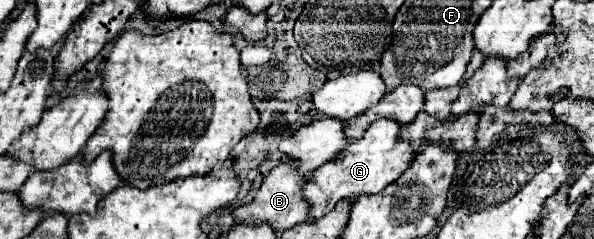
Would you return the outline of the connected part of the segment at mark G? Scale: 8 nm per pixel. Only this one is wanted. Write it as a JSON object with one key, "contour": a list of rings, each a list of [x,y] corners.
{"contour":[[[380,118],[366,130],[366,134],[360,140],[352,142],[344,152],[340,152],[336,160],[330,160],[328,164],[322,164],[320,168],[316,168],[316,172],[312,172],[306,178],[306,184],[302,188],[302,198],[308,200],[310,204],[308,220],[310,222],[320,220],[336,206],[338,200],[354,198],[360,194],[378,194],[388,184],[398,180],[398,176],[414,160],[412,146],[398,138],[400,130],[402,130],[400,124],[396,124],[394,120]]]}

